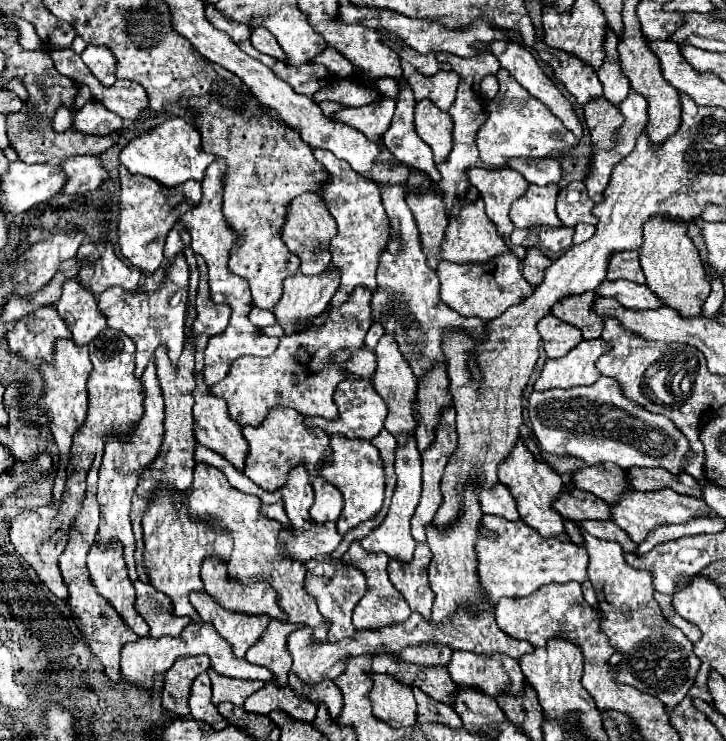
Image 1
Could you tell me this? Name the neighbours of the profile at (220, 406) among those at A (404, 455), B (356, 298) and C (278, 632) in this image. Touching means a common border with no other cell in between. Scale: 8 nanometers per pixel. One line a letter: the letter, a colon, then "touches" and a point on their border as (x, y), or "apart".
A: apart
B: touches (226, 404)
C: apart

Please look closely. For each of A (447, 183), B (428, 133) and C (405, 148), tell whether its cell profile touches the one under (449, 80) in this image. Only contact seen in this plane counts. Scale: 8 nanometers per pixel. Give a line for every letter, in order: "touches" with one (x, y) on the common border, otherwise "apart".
A: touches (457, 87)
B: touches (433, 103)
C: touches (411, 90)

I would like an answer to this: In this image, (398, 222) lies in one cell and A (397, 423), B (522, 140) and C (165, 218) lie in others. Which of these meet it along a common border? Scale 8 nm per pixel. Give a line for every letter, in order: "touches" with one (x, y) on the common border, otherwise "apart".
A: touches (402, 355)
B: apart
C: apart

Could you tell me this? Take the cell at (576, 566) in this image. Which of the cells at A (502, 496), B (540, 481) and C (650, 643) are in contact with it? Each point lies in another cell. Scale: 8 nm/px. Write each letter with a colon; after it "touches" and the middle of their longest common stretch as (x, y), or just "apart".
A: touches (500, 517)
B: touches (538, 532)
C: touches (588, 560)

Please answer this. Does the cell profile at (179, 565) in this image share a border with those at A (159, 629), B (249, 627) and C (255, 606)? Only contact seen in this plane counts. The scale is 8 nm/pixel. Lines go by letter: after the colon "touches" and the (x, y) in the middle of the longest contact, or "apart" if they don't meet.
A: touches (171, 602)
B: touches (191, 604)
C: touches (202, 566)

